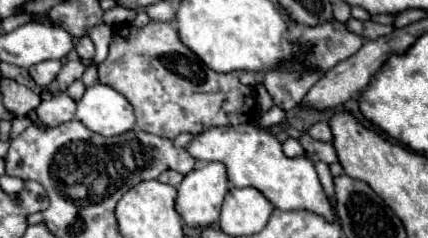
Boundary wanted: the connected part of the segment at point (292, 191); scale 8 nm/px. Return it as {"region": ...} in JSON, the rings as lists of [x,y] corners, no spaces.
{"region":[[[253,123],[209,127],[203,133],[197,133],[185,149],[195,161],[223,163],[231,187],[253,187],[261,191],[277,209],[307,209],[327,219],[335,217],[335,211],[323,193],[313,163],[305,157],[285,157],[277,137],[263,127]]]}

